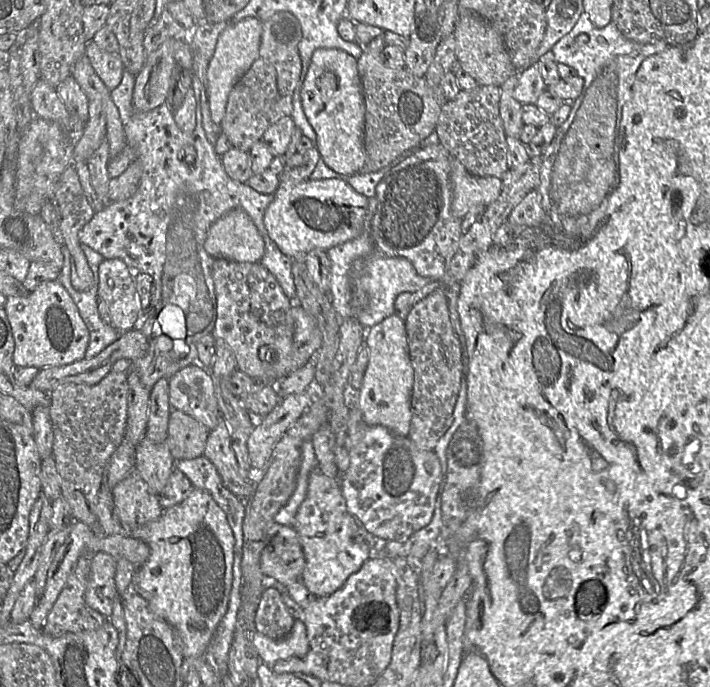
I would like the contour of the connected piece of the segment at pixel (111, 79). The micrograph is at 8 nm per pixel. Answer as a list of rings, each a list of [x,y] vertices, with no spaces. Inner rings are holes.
[[[89,41],[85,55],[110,91],[120,84],[125,67],[118,53],[106,52],[100,49],[95,42]]]

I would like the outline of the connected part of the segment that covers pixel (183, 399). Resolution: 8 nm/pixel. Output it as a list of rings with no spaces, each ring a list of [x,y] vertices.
[[[192,364],[175,373],[168,381],[172,410],[180,410],[209,430],[222,419],[215,395],[215,379],[209,369]]]

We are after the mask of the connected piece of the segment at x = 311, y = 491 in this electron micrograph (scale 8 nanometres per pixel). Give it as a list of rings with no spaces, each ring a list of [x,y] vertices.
[[[318,468],[309,475],[306,497],[298,508],[293,528],[298,534],[306,562],[300,581],[317,598],[328,597],[340,589],[349,576],[374,554],[373,545],[366,541],[364,530],[347,510],[339,480],[325,476]]]

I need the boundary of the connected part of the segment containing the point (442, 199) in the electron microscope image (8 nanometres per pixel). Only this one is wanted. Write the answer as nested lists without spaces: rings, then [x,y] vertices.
[[[437,143],[421,148],[390,169],[376,186],[377,207],[370,222],[370,235],[378,252],[408,259],[420,276],[432,281],[443,277],[463,235],[462,220],[451,213],[451,159],[449,151]]]

